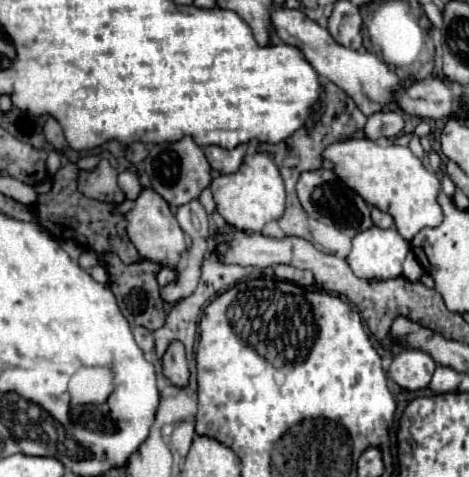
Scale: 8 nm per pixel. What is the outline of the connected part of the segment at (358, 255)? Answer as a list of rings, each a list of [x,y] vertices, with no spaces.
[[[372,226],[352,240],[352,252],[348,264],[358,278],[398,278],[402,276],[402,262],[410,250],[410,244],[398,234],[398,230],[382,230]]]

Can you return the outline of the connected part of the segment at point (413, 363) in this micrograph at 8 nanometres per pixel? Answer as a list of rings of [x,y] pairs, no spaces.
[[[402,348],[394,354],[394,360],[388,368],[388,376],[402,388],[406,390],[420,390],[426,388],[430,378],[436,370],[436,362],[422,350],[414,348]]]

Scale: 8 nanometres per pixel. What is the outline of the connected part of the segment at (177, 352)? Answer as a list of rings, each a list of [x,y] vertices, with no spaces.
[[[172,342],[164,354],[164,376],[180,388],[186,388],[190,384],[190,370],[180,342]]]

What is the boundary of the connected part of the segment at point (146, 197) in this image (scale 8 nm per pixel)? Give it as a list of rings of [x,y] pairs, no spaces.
[[[142,188],[140,196],[136,200],[126,200],[118,206],[118,212],[122,212],[128,220],[128,238],[132,244],[138,248],[140,256],[146,260],[156,260],[164,266],[176,266],[180,256],[186,252],[186,242],[184,242],[184,232],[172,214],[170,206],[154,188]]]

